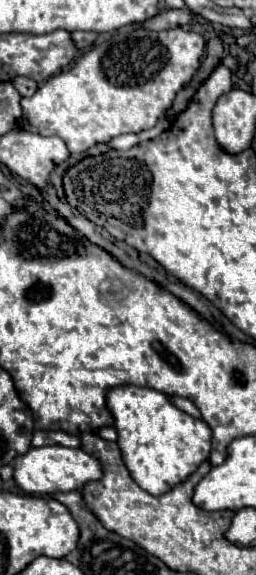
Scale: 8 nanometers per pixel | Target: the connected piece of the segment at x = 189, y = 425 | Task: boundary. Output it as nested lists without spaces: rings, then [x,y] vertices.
[[[118,385],[106,393],[106,407],[114,417],[118,447],[126,469],[134,481],[150,495],[162,495],[182,483],[196,467],[208,459],[210,427],[172,405],[170,397],[136,385]]]

